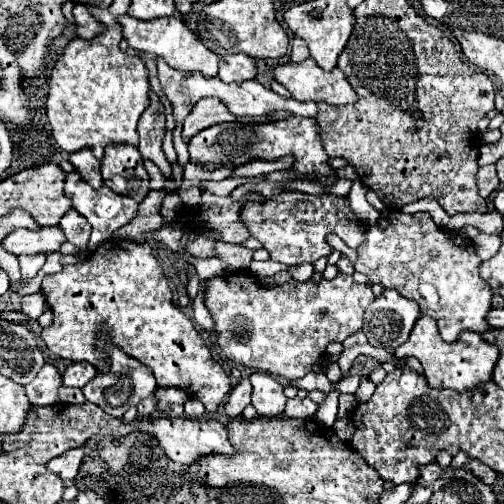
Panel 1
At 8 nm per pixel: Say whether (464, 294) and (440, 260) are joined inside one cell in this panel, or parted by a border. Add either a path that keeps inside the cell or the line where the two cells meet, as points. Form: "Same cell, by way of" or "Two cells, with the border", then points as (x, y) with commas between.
Same cell, by way of (464, 277)

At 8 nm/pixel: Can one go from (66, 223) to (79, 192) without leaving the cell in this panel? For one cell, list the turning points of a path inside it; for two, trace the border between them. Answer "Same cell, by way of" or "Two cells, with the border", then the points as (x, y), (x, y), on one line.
Two cells, with the border (72, 207), (79, 214), (85, 216), (92, 226), (87, 249)

